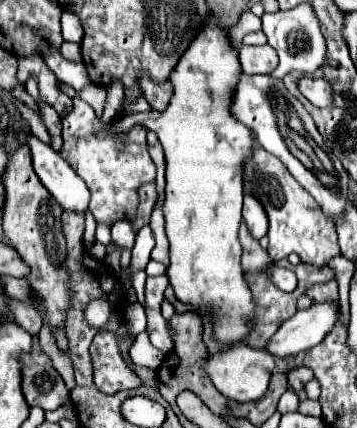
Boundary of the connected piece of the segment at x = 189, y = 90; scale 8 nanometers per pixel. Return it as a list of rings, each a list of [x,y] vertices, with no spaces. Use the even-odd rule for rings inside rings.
[[[211,16],[209,24],[199,32],[191,46],[181,56],[177,68],[171,72],[169,80],[173,82],[173,98],[165,112],[141,112],[131,118],[123,116],[113,124],[113,132],[127,132],[133,124],[143,124],[153,130],[163,144],[167,160],[167,188],[165,188],[165,230],[171,242],[171,268],[167,268],[169,284],[183,304],[189,304],[193,312],[207,316],[213,324],[213,340],[223,348],[215,354],[209,354],[203,360],[205,374],[213,380],[215,388],[231,400],[253,402],[261,398],[269,388],[269,378],[275,368],[275,360],[269,352],[251,348],[245,340],[255,330],[255,302],[245,284],[245,272],[241,268],[241,244],[237,240],[237,230],[241,224],[241,204],[243,204],[243,164],[251,152],[251,130],[245,128],[229,112],[233,88],[239,80],[241,64],[237,52],[231,48],[227,34],[217,26],[217,20]]]

